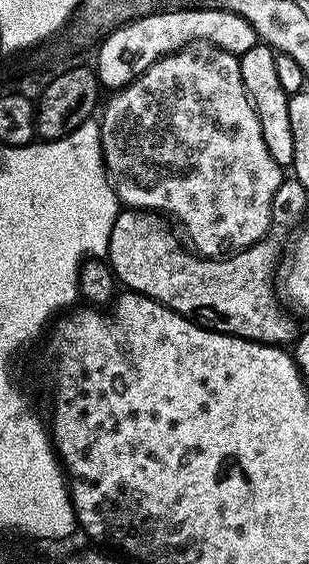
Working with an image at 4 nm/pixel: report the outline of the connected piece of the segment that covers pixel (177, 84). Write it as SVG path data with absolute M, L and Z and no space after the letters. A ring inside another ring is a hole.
M194 44L185 50L179 51L166 58L160 58L151 69L132 82L129 86L124 86L122 90L116 91L109 103L106 101L103 106L103 113L100 115L101 123L101 151L105 154L105 168L112 181L113 189L117 192L117 201L122 207L130 210L144 210L157 214L181 214L181 226L189 233L189 242L194 251L203 258L227 258L234 254L241 254L245 250L250 250L268 238L269 231L273 229L273 205L275 196L279 188L287 181L286 171L276 162L274 156L268 148L264 134L267 131L266 124L261 123L261 118L257 115L258 107L252 98L249 97L249 90L243 80L240 57L226 50L219 49L218 46L207 46L204 44ZM173 174L181 182L173 182ZM205 194L217 194L217 206L205 206Z

